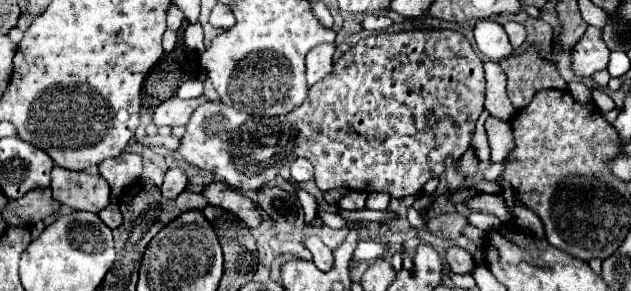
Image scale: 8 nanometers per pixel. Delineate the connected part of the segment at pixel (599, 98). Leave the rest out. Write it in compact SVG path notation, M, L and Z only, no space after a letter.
M593 88L591 94L593 94L593 102L599 106L599 110L601 110L603 114L607 114L607 112L611 110L611 102L613 102L613 100L611 100L603 90L599 90L599 88Z

